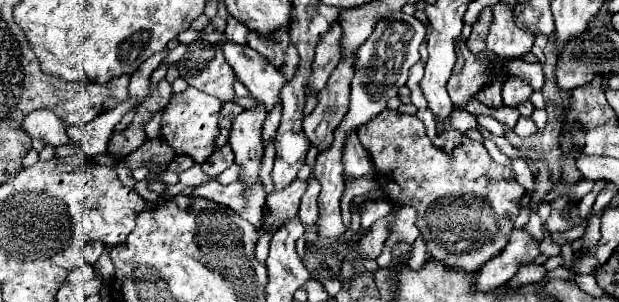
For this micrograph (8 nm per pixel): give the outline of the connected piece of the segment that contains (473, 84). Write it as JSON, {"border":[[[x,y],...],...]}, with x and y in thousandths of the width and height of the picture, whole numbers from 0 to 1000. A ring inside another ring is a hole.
{"border":[[[737,129],[740,162],[750,189],[750,222],[743,242],[730,248],[730,268],[724,275],[724,308],[733,341],[733,361],[750,361],[756,334],[769,321],[769,308],[788,275],[788,255],[795,255],[795,228],[788,228],[788,202],[779,202],[782,189],[769,189],[753,156],[753,129]]]}

